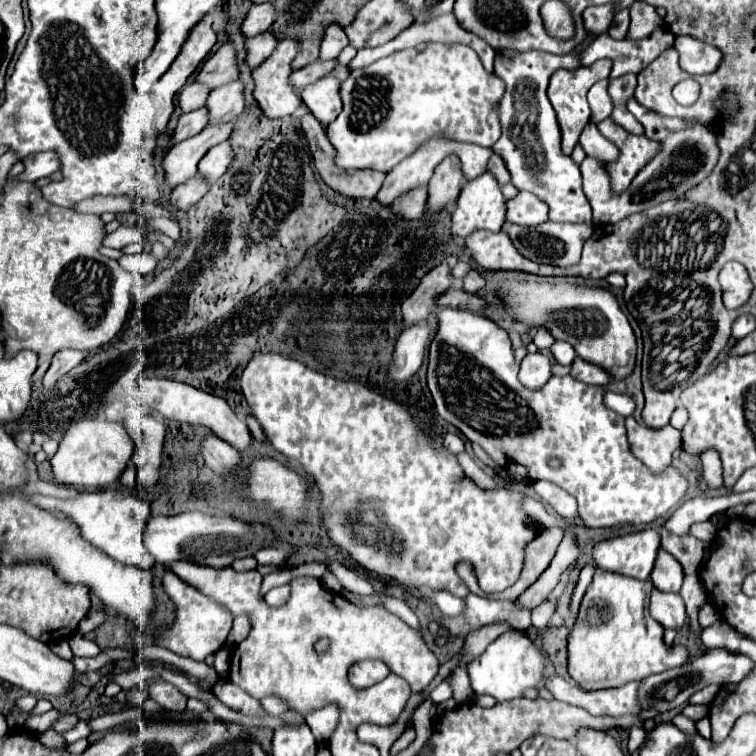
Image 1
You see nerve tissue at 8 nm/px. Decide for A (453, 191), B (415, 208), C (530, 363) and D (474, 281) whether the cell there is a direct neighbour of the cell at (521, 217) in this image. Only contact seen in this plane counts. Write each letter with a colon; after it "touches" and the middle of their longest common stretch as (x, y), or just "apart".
A: apart
B: apart
C: apart
D: apart

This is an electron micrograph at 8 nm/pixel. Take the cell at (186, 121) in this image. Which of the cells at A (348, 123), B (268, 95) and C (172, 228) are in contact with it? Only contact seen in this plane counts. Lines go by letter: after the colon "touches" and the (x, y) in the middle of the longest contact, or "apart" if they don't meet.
A: apart
B: apart
C: apart

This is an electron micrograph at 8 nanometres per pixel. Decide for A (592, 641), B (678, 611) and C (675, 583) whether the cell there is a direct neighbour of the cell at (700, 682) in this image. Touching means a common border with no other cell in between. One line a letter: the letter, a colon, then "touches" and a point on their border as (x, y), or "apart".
A: touches (664, 670)
B: apart
C: apart

